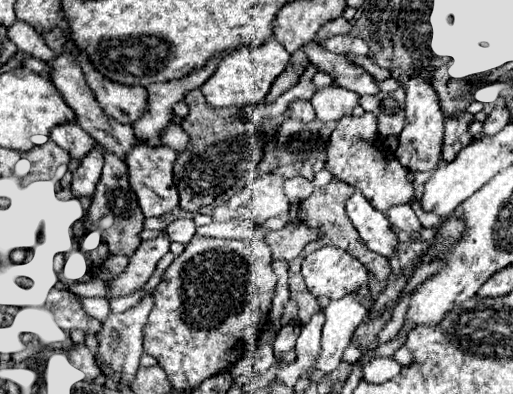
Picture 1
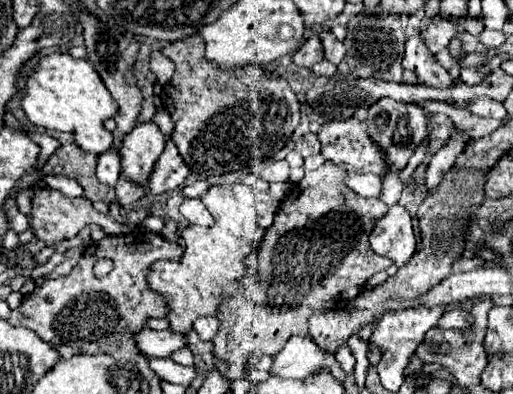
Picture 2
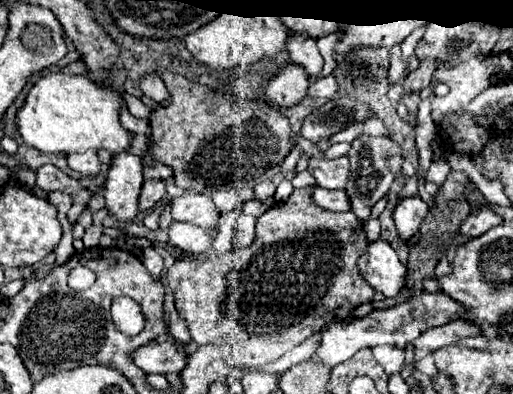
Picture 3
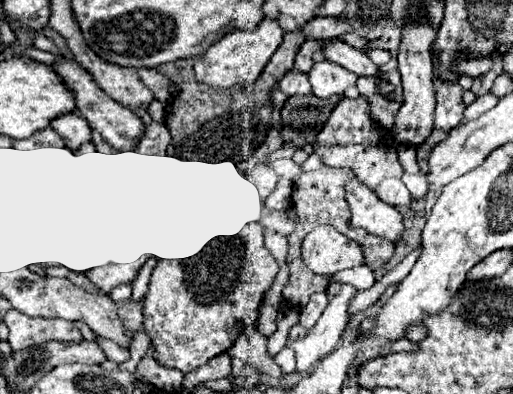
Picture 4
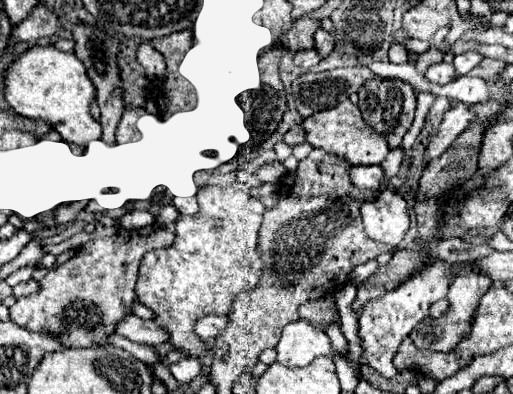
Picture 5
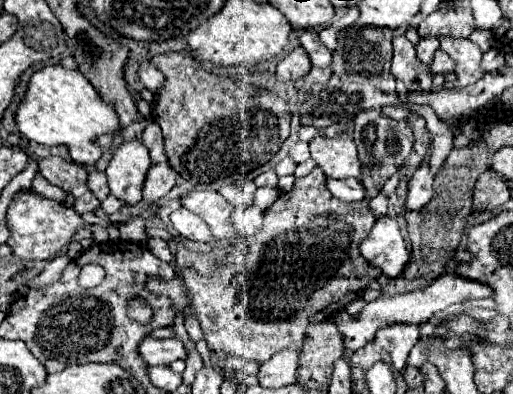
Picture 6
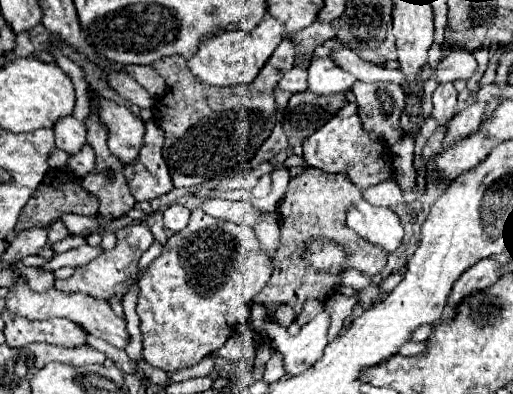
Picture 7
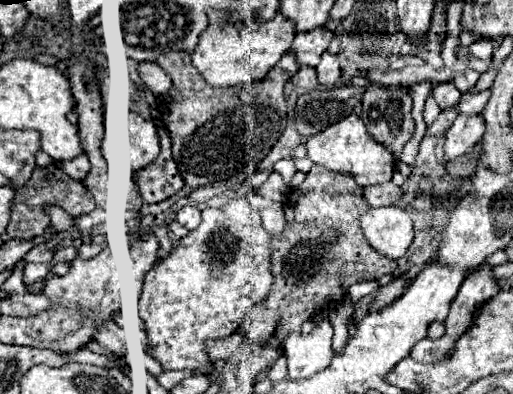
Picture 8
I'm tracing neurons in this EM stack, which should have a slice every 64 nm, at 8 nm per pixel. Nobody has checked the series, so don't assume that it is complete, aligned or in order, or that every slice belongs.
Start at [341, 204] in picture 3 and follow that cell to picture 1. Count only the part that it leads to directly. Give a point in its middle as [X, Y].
[403, 217]

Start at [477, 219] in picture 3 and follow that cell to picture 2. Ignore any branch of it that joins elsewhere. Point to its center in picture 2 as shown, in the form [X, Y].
[501, 182]

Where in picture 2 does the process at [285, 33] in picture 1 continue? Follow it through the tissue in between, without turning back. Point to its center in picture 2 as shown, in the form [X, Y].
[320, 0]

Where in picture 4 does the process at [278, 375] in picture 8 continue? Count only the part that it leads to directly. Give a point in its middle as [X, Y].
[286, 358]

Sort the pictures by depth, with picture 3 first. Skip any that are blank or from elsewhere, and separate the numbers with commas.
3, 6, 2, 5, 8, 7, 4, 1

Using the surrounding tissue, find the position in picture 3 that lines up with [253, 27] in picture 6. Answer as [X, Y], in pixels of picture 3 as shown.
[251, 37]

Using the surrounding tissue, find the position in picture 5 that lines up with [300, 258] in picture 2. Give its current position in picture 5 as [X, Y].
[294, 248]

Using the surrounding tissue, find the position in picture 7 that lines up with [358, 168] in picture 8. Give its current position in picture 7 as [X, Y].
[351, 168]

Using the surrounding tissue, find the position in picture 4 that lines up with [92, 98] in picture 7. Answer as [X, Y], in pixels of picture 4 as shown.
[96, 100]

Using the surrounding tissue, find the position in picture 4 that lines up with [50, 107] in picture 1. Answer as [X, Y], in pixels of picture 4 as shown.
[44, 92]

